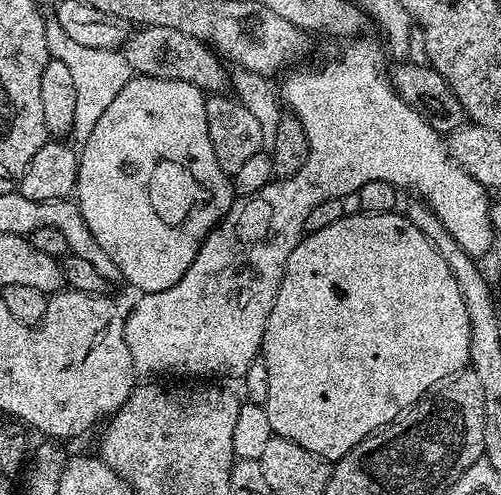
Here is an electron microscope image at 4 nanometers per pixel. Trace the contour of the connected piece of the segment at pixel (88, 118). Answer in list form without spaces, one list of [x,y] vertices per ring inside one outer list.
[[[49,23],[46,27],[46,42],[48,55],[51,59],[62,62],[66,70],[70,70],[70,78],[74,81],[74,126],[70,136],[73,141],[83,142],[90,138],[98,118],[106,114],[110,102],[122,91],[122,86],[130,82],[134,75],[130,62],[126,62],[123,51],[115,48],[91,48],[78,46],[71,38],[66,38],[66,30],[56,23]]]

